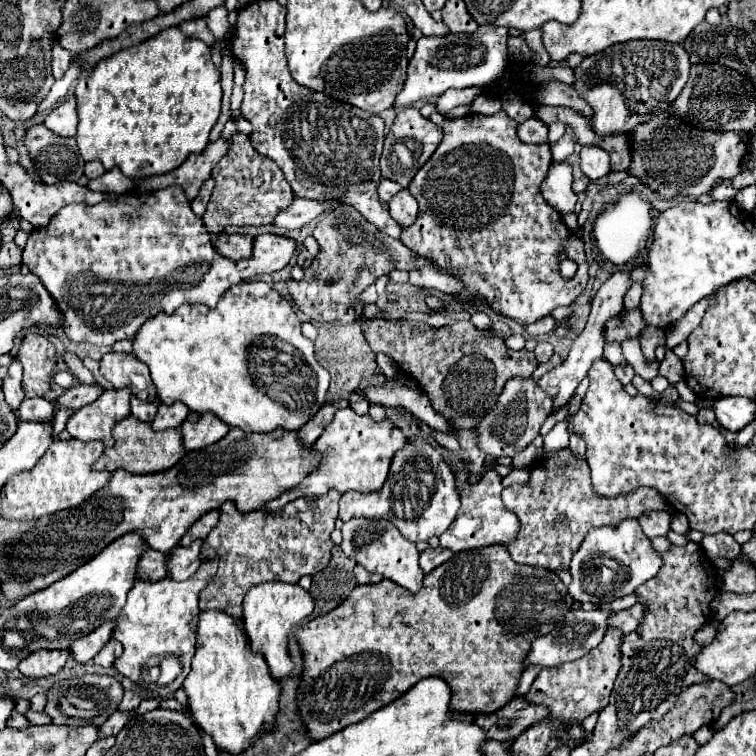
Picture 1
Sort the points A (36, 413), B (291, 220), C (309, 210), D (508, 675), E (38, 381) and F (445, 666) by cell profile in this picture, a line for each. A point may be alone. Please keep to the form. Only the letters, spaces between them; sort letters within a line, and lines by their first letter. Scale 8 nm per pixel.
A
B C
D F
E

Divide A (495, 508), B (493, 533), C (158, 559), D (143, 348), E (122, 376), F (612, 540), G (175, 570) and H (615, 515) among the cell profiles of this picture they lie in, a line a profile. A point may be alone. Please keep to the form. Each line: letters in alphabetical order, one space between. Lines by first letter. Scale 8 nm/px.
A B
C
D
E
F
G
H

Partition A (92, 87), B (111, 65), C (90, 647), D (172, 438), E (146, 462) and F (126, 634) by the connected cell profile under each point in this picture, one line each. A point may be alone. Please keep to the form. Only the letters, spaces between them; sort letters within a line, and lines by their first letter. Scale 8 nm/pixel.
A B
C
D E
F

